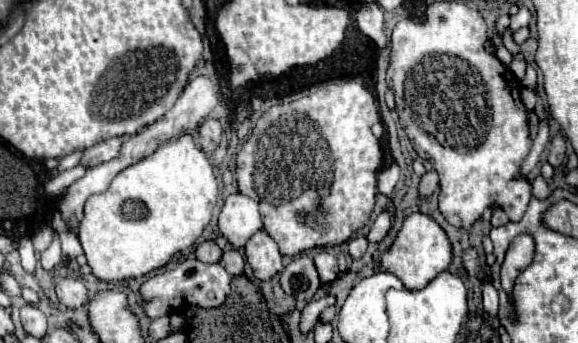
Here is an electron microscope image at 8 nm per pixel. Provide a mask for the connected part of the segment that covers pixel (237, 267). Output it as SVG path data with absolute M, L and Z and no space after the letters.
M236 249L224 251L220 263L224 265L224 269L226 269L230 275L244 275L244 263L246 263L246 261L244 261L244 257L240 255L240 251L236 251Z

